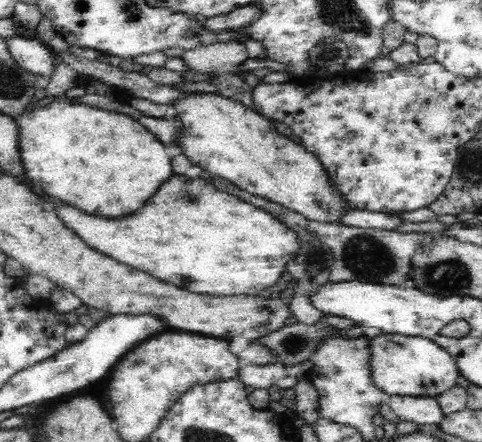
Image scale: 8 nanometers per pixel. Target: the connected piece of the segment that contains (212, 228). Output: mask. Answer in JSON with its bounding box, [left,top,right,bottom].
[52,173,300,294]

